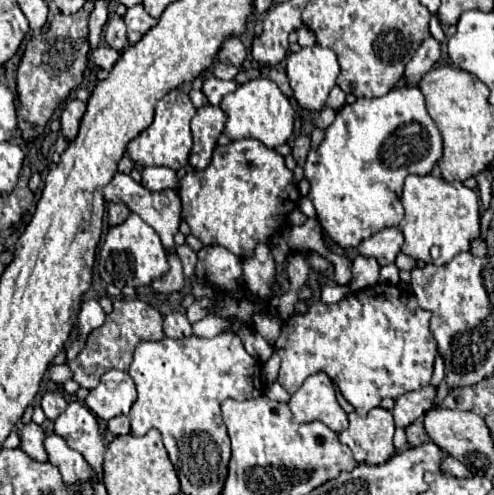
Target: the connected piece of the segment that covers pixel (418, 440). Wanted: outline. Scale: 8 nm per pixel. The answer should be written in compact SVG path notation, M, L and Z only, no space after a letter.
M416 420L406 428L406 440L408 440L410 446L420 446L420 444L424 444L428 440L428 434L424 430L422 420Z

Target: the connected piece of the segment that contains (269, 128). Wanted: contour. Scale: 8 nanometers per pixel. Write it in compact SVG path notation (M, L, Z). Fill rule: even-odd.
M256 78L238 86L236 92L224 96L224 100L220 102L220 108L228 116L224 124L224 134L230 140L256 138L268 148L278 148L286 144L294 128L294 108L270 78Z

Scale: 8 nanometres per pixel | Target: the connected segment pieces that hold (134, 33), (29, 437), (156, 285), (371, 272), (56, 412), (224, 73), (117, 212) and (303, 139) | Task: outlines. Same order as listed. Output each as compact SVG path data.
M138 4L138 6L128 8L128 12L124 16L124 22L128 26L128 40L130 40L130 44L136 44L156 24L156 18L152 18L144 10L144 6Z
M34 422L20 426L20 438L22 438L20 448L26 450L26 454L36 462L48 462L48 454L44 448L44 436L46 436L44 430Z
M170 254L168 256L168 264L170 264L170 270L168 274L164 274L162 278L154 280L152 282L152 288L156 292L162 292L162 294L168 294L168 292L178 292L184 288L184 274L182 274L182 262L178 256Z
M356 256L352 260L352 280L348 284L348 288L352 292L358 292L358 290L364 290L372 284L378 282L378 272L380 272L380 266L376 264L376 260L372 258L366 258L366 256Z
M46 392L42 398L42 410L48 420L56 420L66 410L66 398L62 392Z
M218 62L212 72L214 72L214 76L220 78L220 80L232 80L240 70L238 70L236 66L232 66L232 64L220 64L220 62Z
M108 204L108 224L116 226L128 218L130 210L124 204Z
M298 136L296 142L294 142L294 146L292 146L292 156L296 158L296 162L300 166L304 166L308 150L310 150L310 138L308 136Z

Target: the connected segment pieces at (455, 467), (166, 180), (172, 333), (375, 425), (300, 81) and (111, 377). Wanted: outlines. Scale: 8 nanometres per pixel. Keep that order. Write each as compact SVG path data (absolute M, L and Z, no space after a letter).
M444 458L442 468L444 468L448 474L456 476L456 478L472 478L472 476L474 476L474 472L472 472L470 468L466 468L460 460L454 460L454 458Z
M152 166L152 168L144 168L142 170L142 182L144 188L148 188L150 192L162 192L168 188L178 188L178 178L176 172L164 166Z
M170 312L164 318L164 334L168 338L186 338L192 336L192 324L184 312Z
M378 406L364 418L356 412L348 418L350 426L338 438L351 449L356 462L378 465L394 456L394 420L388 410Z
M310 46L288 56L286 72L300 108L316 112L324 108L328 92L336 86L340 66L330 48Z
M112 368L100 378L100 384L94 390L90 390L84 404L94 416L110 420L114 416L128 414L134 400L136 400L136 386L132 384L128 372Z

